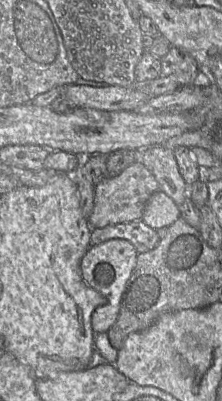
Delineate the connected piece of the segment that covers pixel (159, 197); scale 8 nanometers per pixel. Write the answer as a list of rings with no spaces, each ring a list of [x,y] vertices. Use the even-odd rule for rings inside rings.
[[[157,191],[147,201],[142,221],[149,227],[157,230],[169,227],[180,216],[181,212],[176,203],[164,192]]]

